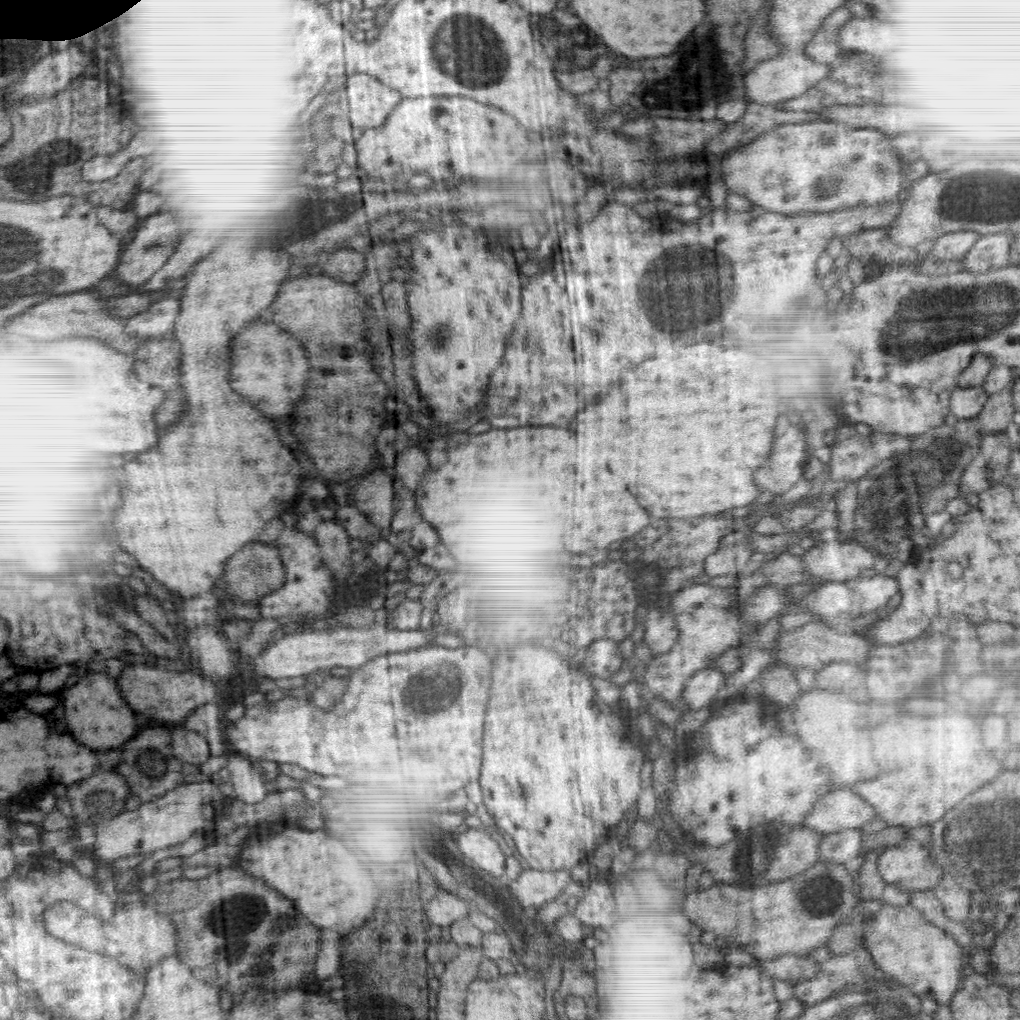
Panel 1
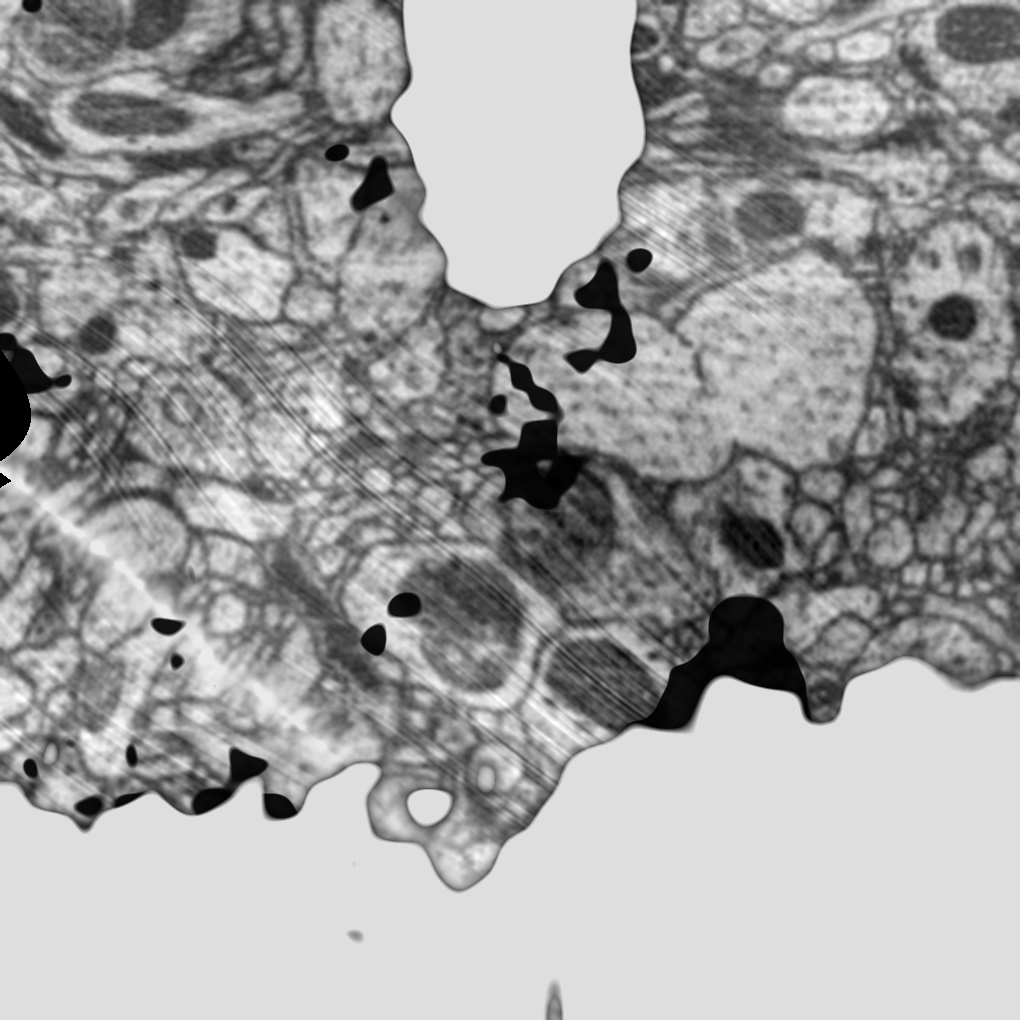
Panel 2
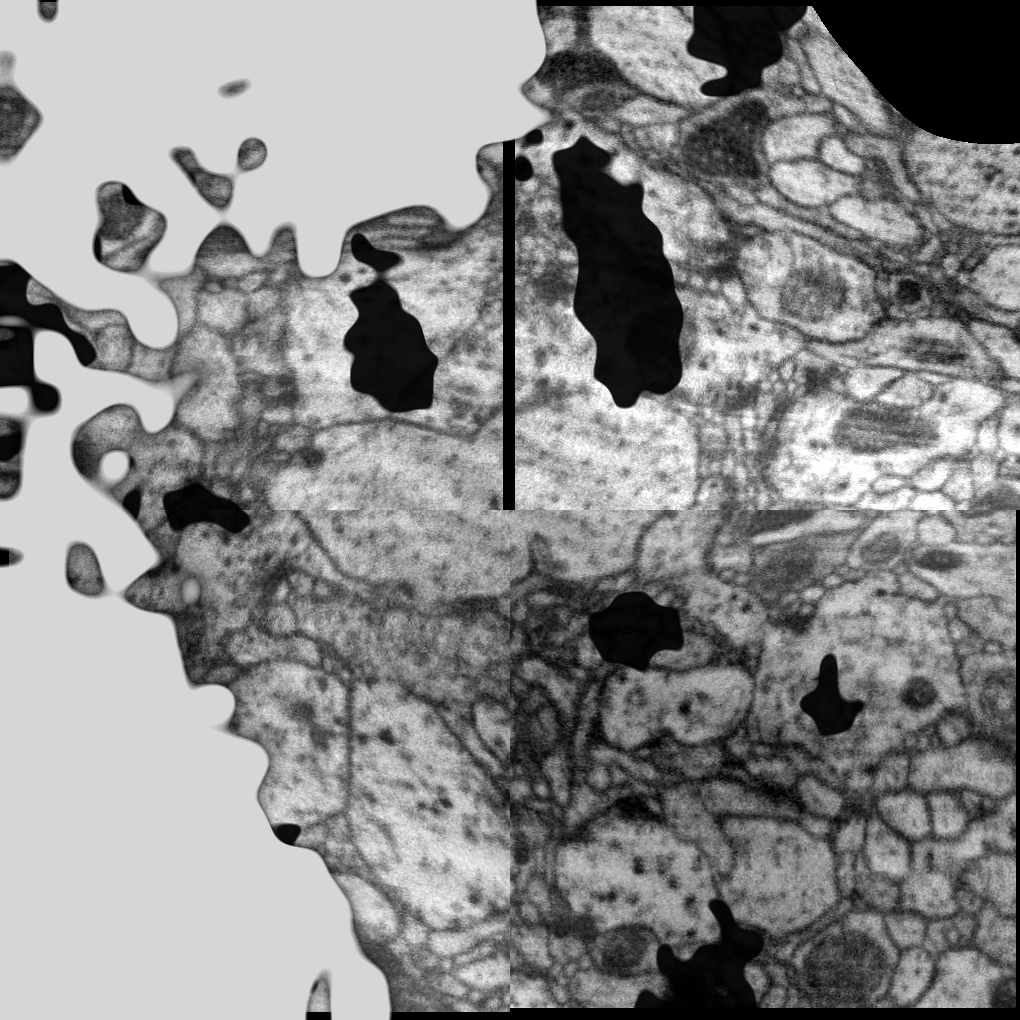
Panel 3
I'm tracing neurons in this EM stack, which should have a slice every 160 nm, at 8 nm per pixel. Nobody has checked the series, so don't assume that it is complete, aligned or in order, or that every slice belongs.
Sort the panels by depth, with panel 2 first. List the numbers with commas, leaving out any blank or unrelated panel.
2, 1, 3

